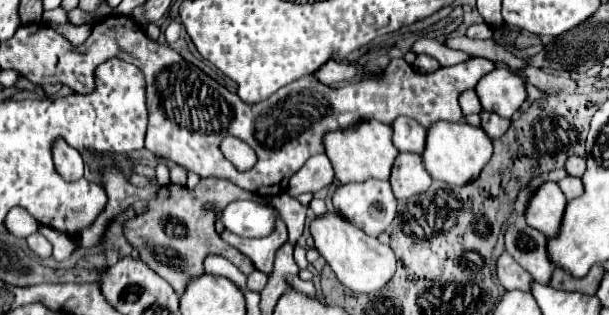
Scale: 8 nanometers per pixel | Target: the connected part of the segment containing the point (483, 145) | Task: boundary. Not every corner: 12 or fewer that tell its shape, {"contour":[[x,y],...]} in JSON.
{"contour":[[427,127],[423,165],[433,179],[465,185],[491,159],[481,127]]}

